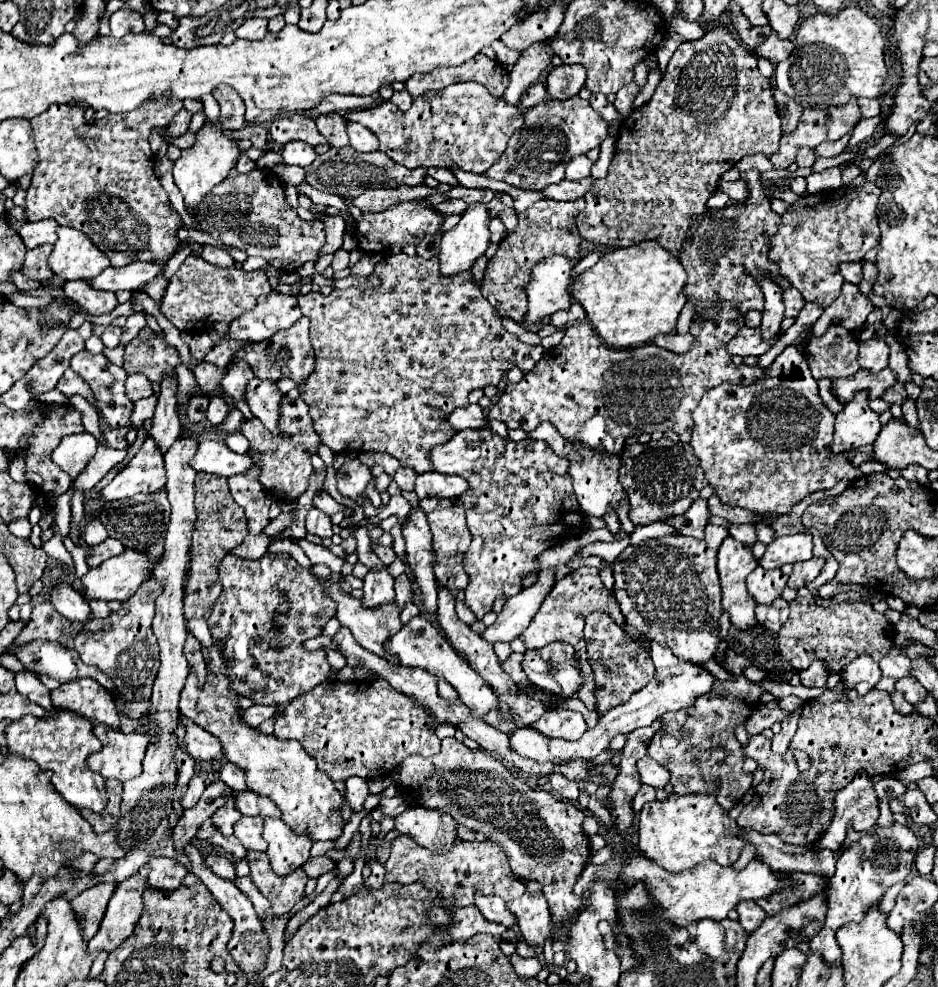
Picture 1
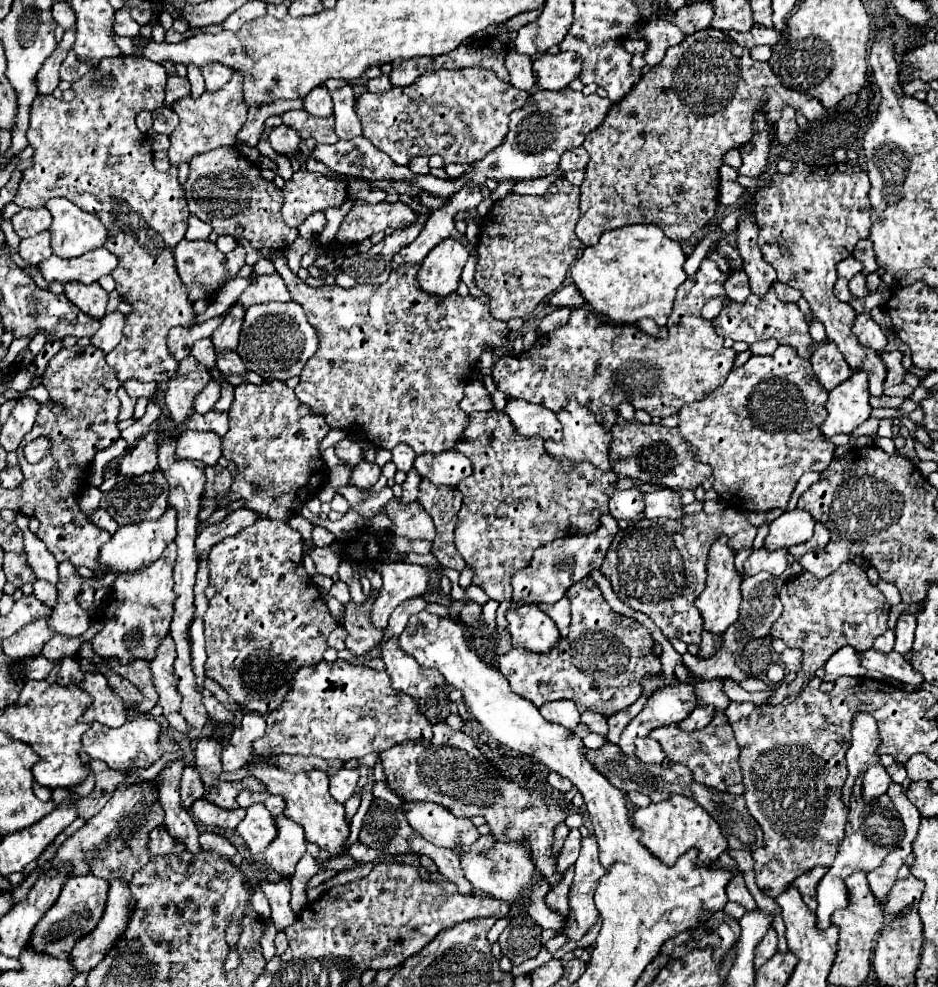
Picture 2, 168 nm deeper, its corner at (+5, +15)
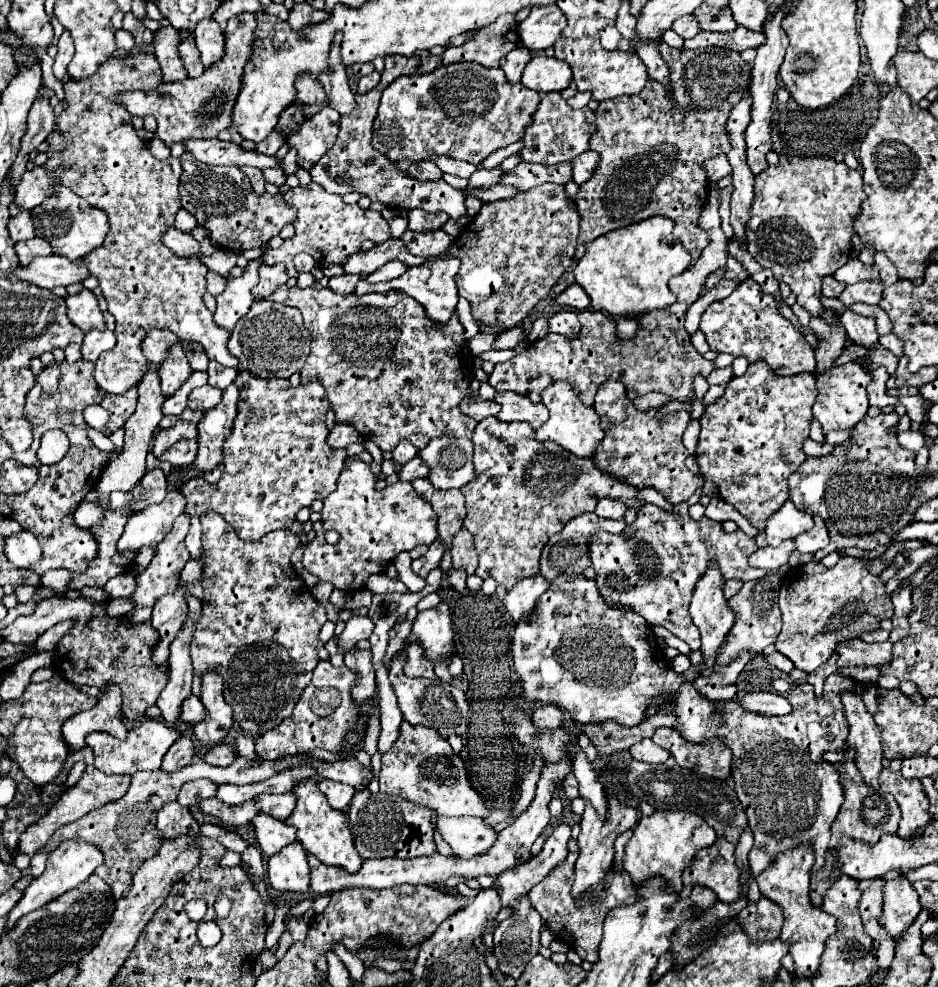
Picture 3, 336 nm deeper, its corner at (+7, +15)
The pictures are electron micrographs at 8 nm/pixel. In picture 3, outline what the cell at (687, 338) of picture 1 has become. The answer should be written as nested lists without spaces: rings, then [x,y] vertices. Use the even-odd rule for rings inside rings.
[[[616,319],[616,335],[622,339],[632,339],[640,331],[640,323],[636,319]]]

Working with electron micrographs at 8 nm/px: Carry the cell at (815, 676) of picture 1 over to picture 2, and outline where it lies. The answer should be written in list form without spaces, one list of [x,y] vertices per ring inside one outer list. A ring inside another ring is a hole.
[[[784,649],[780,655],[780,661],[784,663],[784,667],[788,671],[798,671],[800,669],[800,661],[802,661],[802,653],[798,653],[796,649]]]

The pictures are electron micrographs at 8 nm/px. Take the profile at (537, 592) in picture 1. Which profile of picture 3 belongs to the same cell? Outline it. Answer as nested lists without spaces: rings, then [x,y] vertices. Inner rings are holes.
[[[584,513],[580,515],[584,517],[584,521],[572,521],[568,523],[562,533],[554,535],[546,547],[542,549],[542,557],[540,557],[540,575],[546,579],[546,581],[554,581],[556,577],[560,575],[566,575],[566,577],[580,577],[584,575],[584,569],[592,567],[592,561],[588,559],[588,539],[598,533],[598,531],[608,531],[608,533],[622,533],[626,523],[624,521],[612,521],[612,519],[602,519],[602,517],[596,517],[596,513]]]

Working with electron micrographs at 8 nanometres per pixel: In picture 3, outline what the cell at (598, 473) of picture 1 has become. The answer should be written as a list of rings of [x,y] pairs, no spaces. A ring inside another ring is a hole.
[[[556,381],[542,393],[542,403],[550,409],[550,419],[536,429],[538,441],[552,441],[576,457],[594,457],[600,441],[604,439],[604,429],[600,427],[600,417],[592,407],[584,407],[572,391],[570,383]]]

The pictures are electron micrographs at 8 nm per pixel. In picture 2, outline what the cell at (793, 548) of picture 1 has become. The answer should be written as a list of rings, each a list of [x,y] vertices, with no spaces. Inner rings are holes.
[[[798,507],[794,511],[782,513],[778,519],[774,519],[770,523],[770,531],[768,531],[764,549],[768,549],[768,551],[788,549],[792,545],[800,545],[800,543],[808,541],[812,537],[814,523],[816,521],[810,517],[810,513],[806,513]]]

